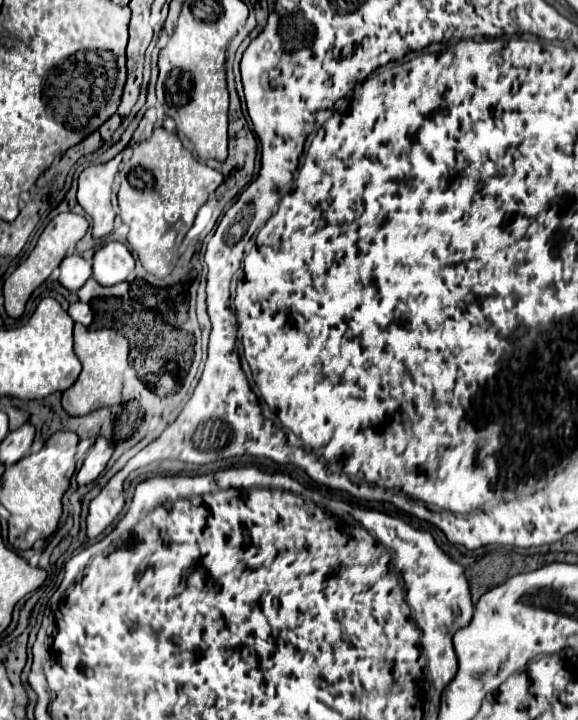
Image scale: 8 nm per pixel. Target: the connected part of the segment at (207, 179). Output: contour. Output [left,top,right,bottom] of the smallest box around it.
[120,128,224,278]

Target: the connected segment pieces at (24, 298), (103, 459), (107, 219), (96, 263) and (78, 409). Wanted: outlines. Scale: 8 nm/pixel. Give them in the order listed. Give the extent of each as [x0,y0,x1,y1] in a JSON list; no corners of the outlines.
[[4,212,88,318],[76,436,114,484],[78,154,122,240],[92,242,134,286],[62,324,130,416]]

